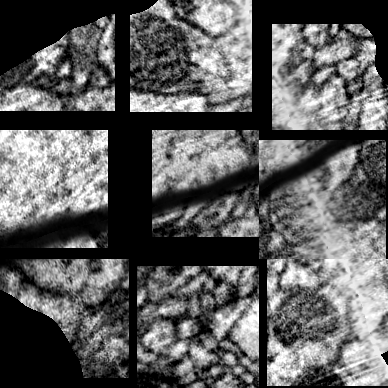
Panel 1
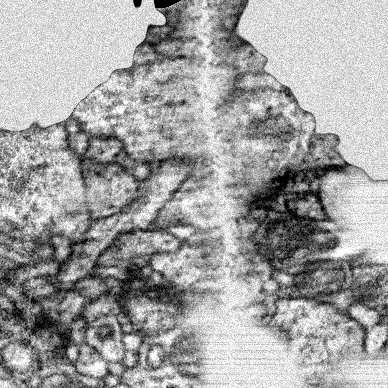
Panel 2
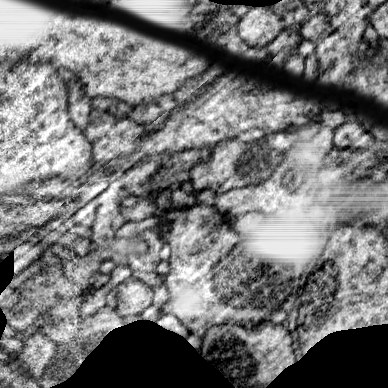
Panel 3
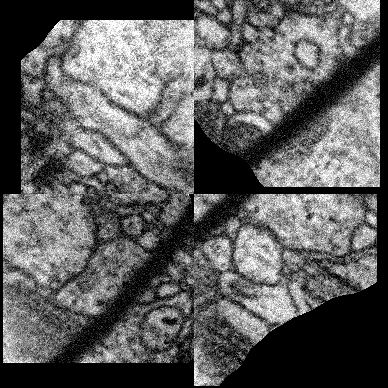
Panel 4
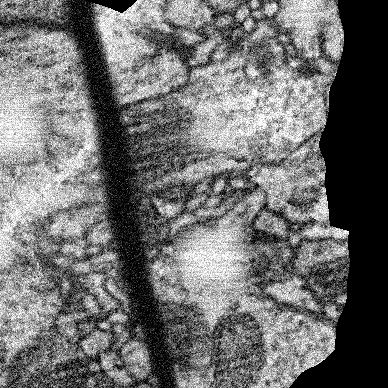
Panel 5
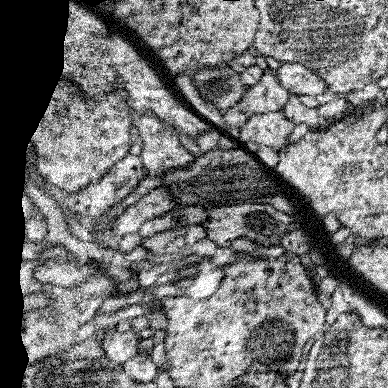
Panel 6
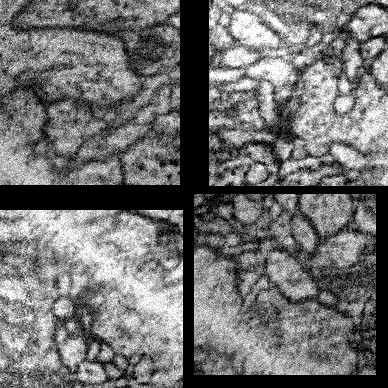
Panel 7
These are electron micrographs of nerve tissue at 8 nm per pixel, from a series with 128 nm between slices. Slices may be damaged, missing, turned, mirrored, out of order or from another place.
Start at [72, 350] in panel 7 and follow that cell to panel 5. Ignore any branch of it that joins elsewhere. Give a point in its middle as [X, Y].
[96, 342]

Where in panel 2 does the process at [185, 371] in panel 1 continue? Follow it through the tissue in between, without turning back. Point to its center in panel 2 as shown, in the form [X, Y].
[77, 331]

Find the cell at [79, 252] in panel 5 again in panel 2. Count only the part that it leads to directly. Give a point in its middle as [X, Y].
[37, 288]

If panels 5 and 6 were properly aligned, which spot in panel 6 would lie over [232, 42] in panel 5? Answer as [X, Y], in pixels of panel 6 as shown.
[346, 114]

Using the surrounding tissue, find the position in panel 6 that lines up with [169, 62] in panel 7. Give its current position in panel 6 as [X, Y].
[239, 105]

